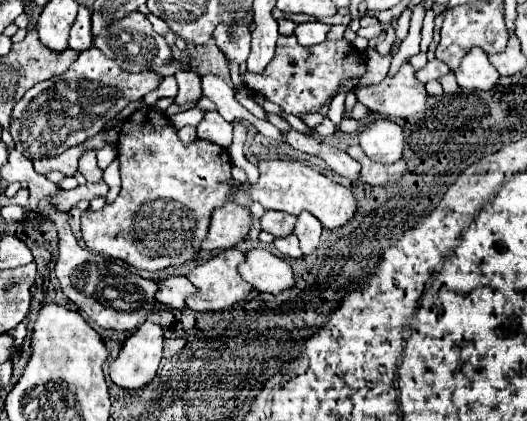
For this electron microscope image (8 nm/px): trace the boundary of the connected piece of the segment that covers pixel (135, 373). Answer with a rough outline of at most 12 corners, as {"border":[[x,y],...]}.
{"border":[[144,322],[110,364],[110,378],[140,390],[156,378],[164,328]]}

